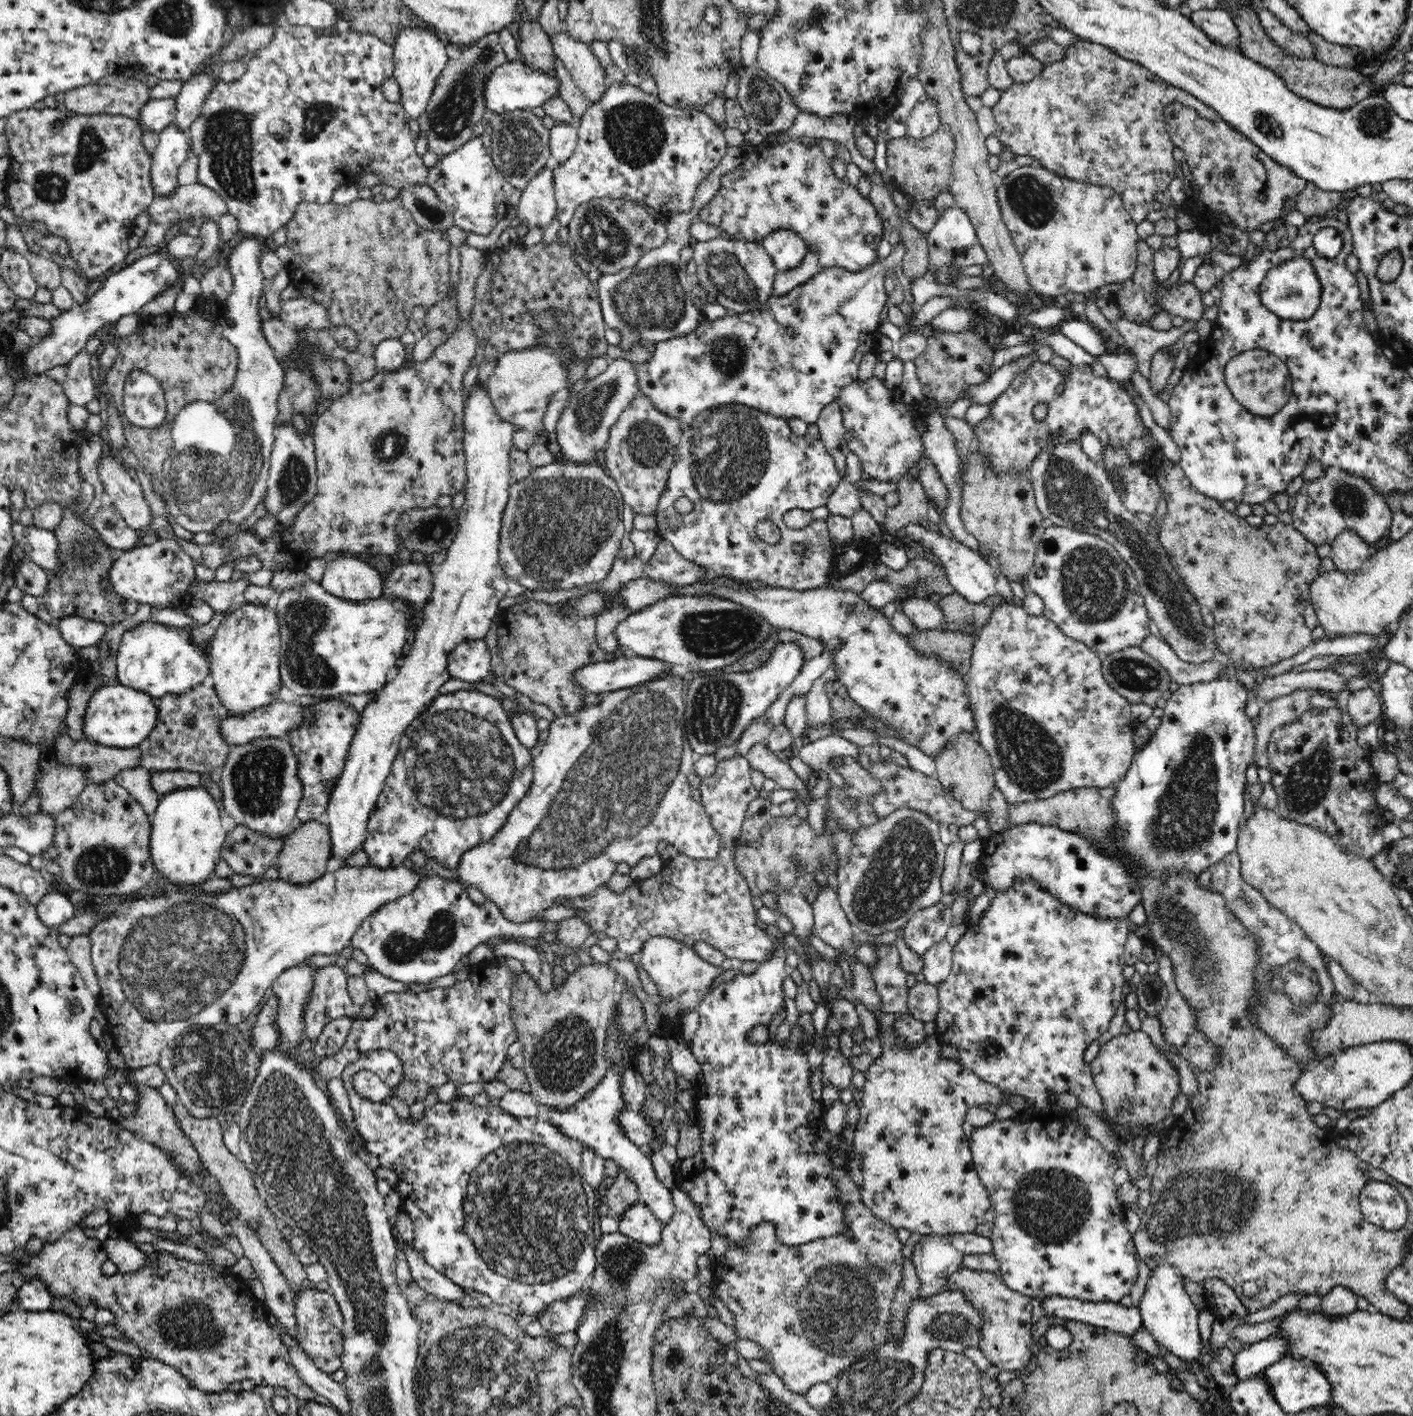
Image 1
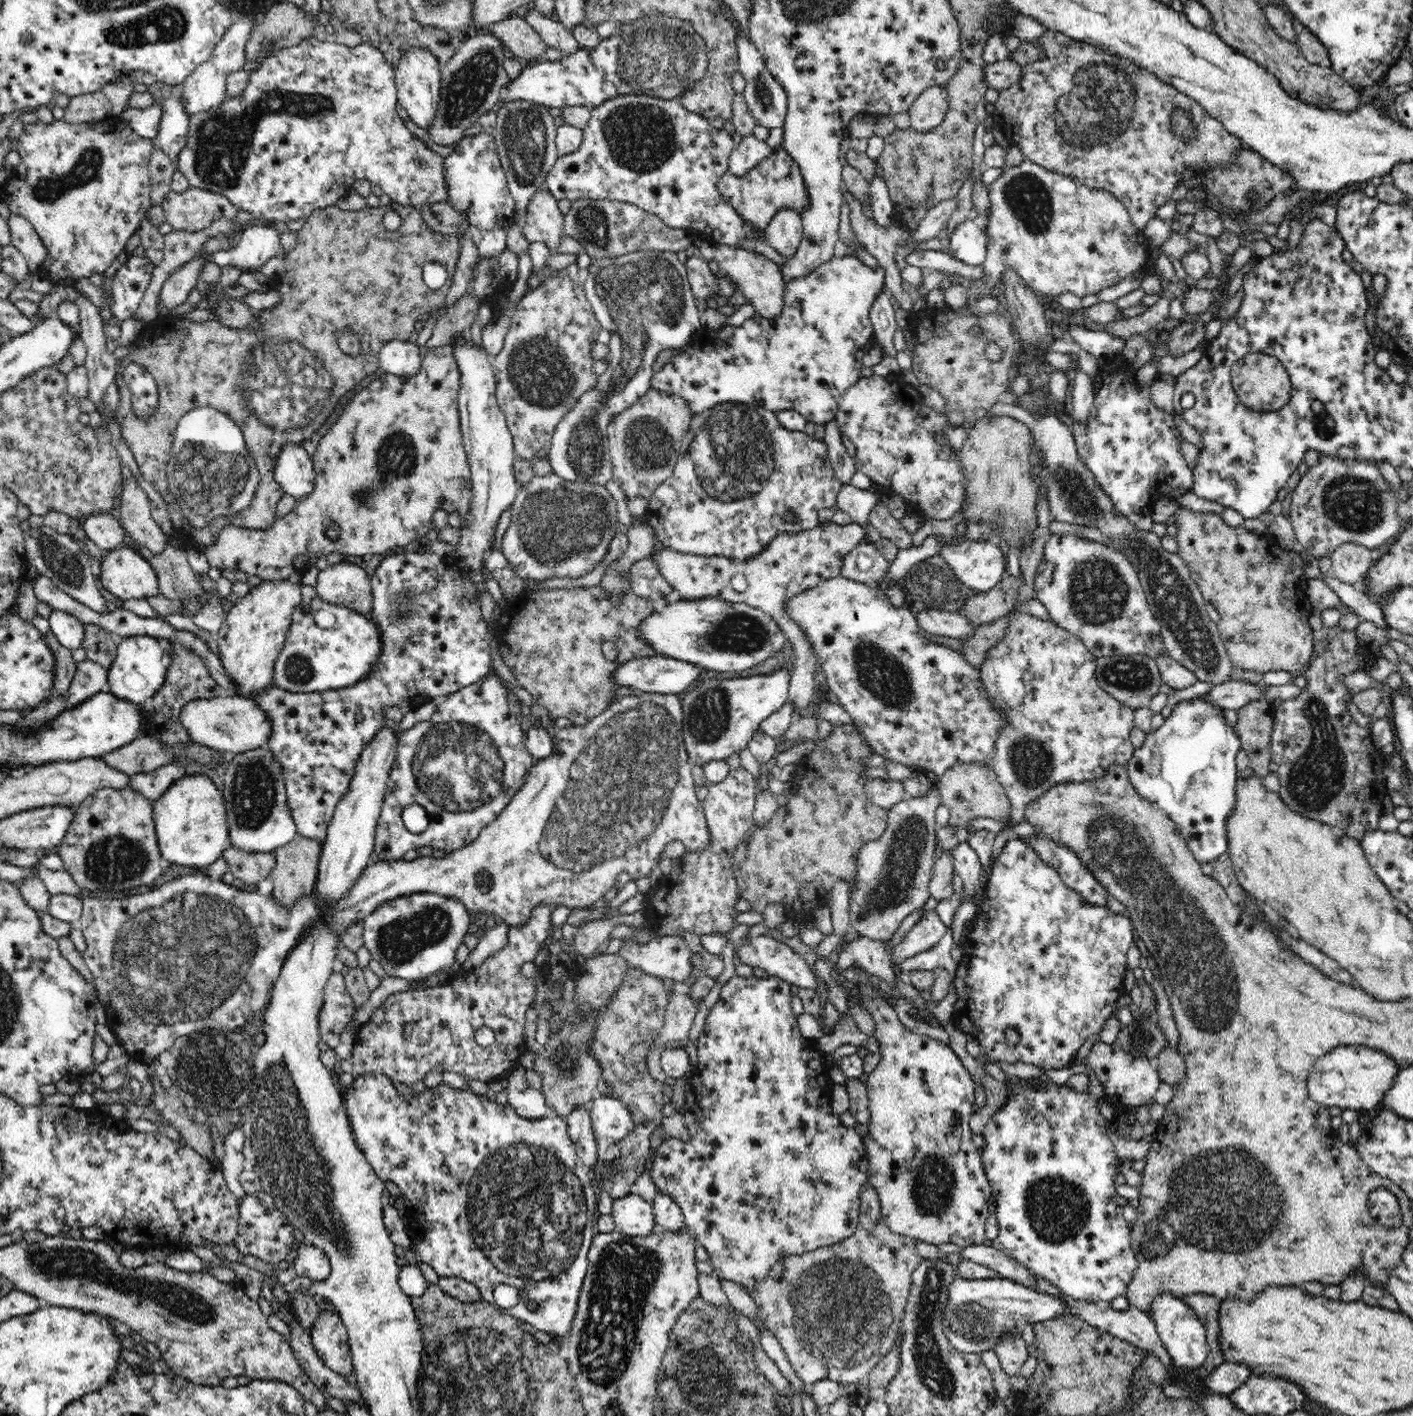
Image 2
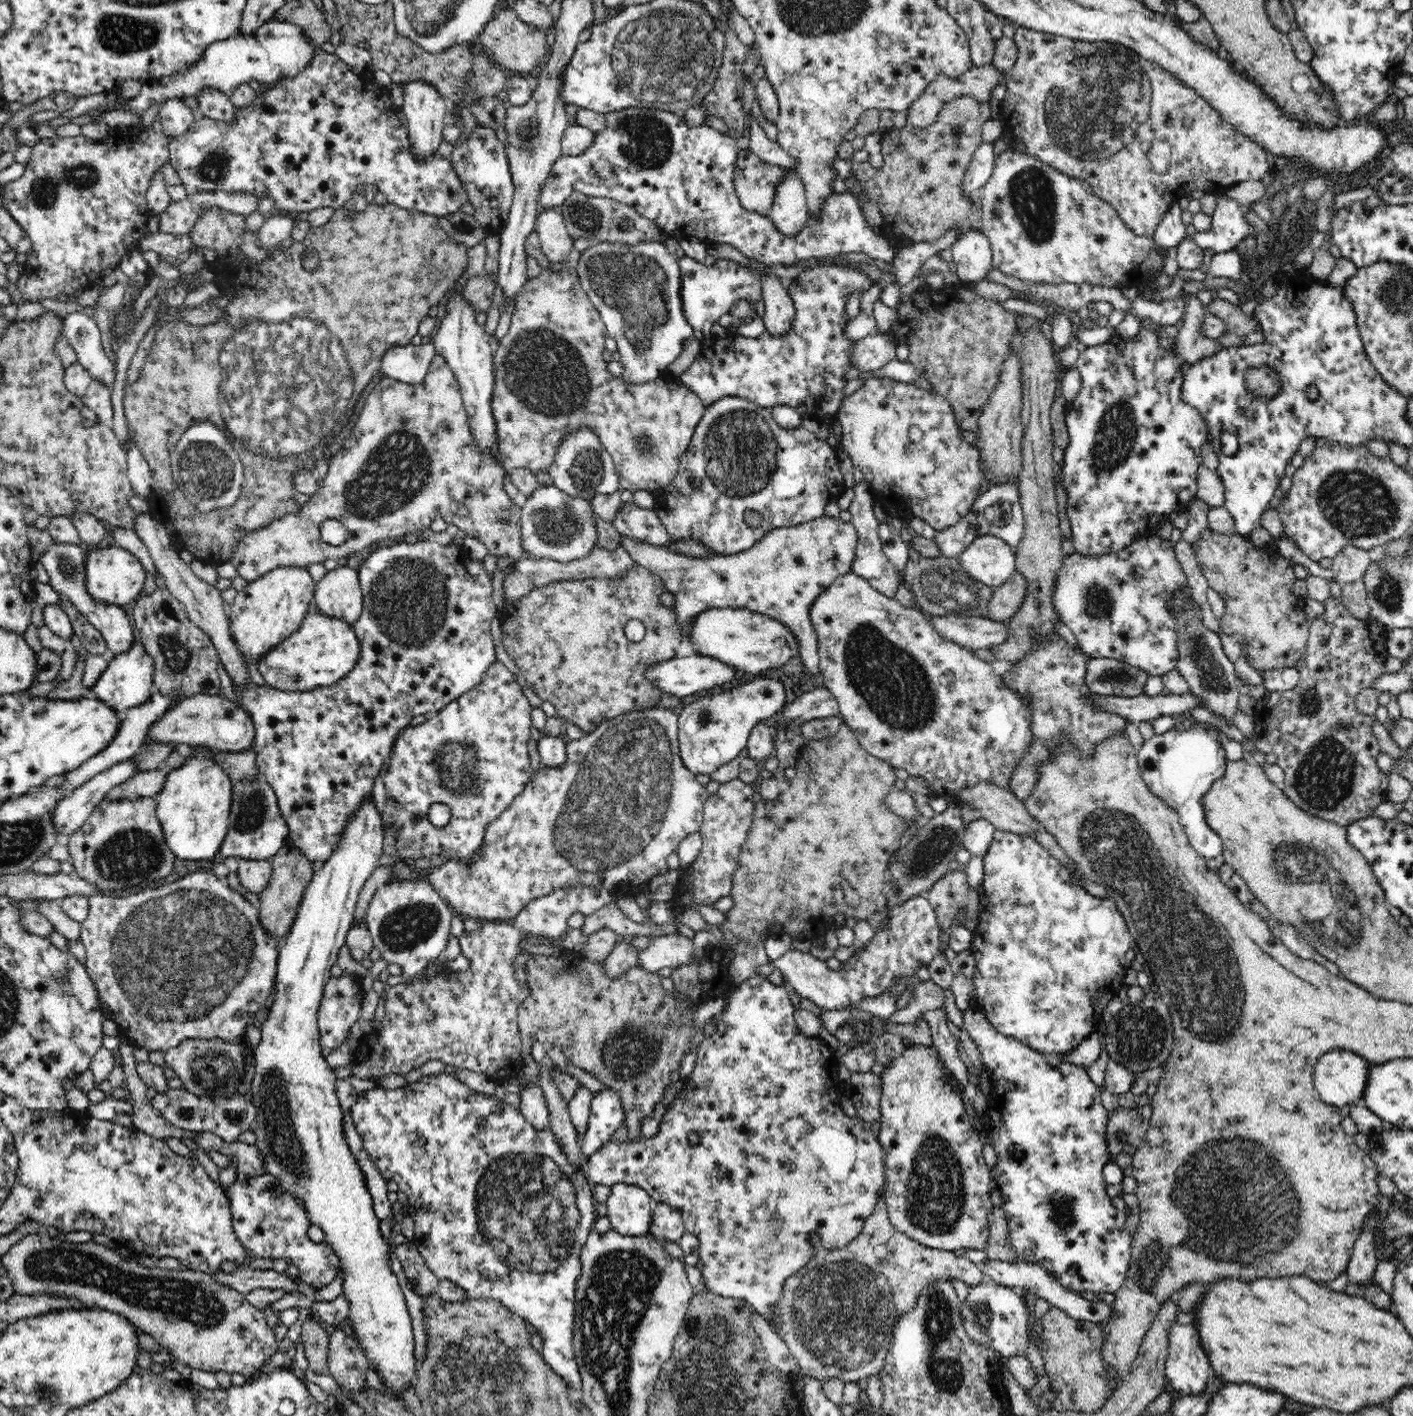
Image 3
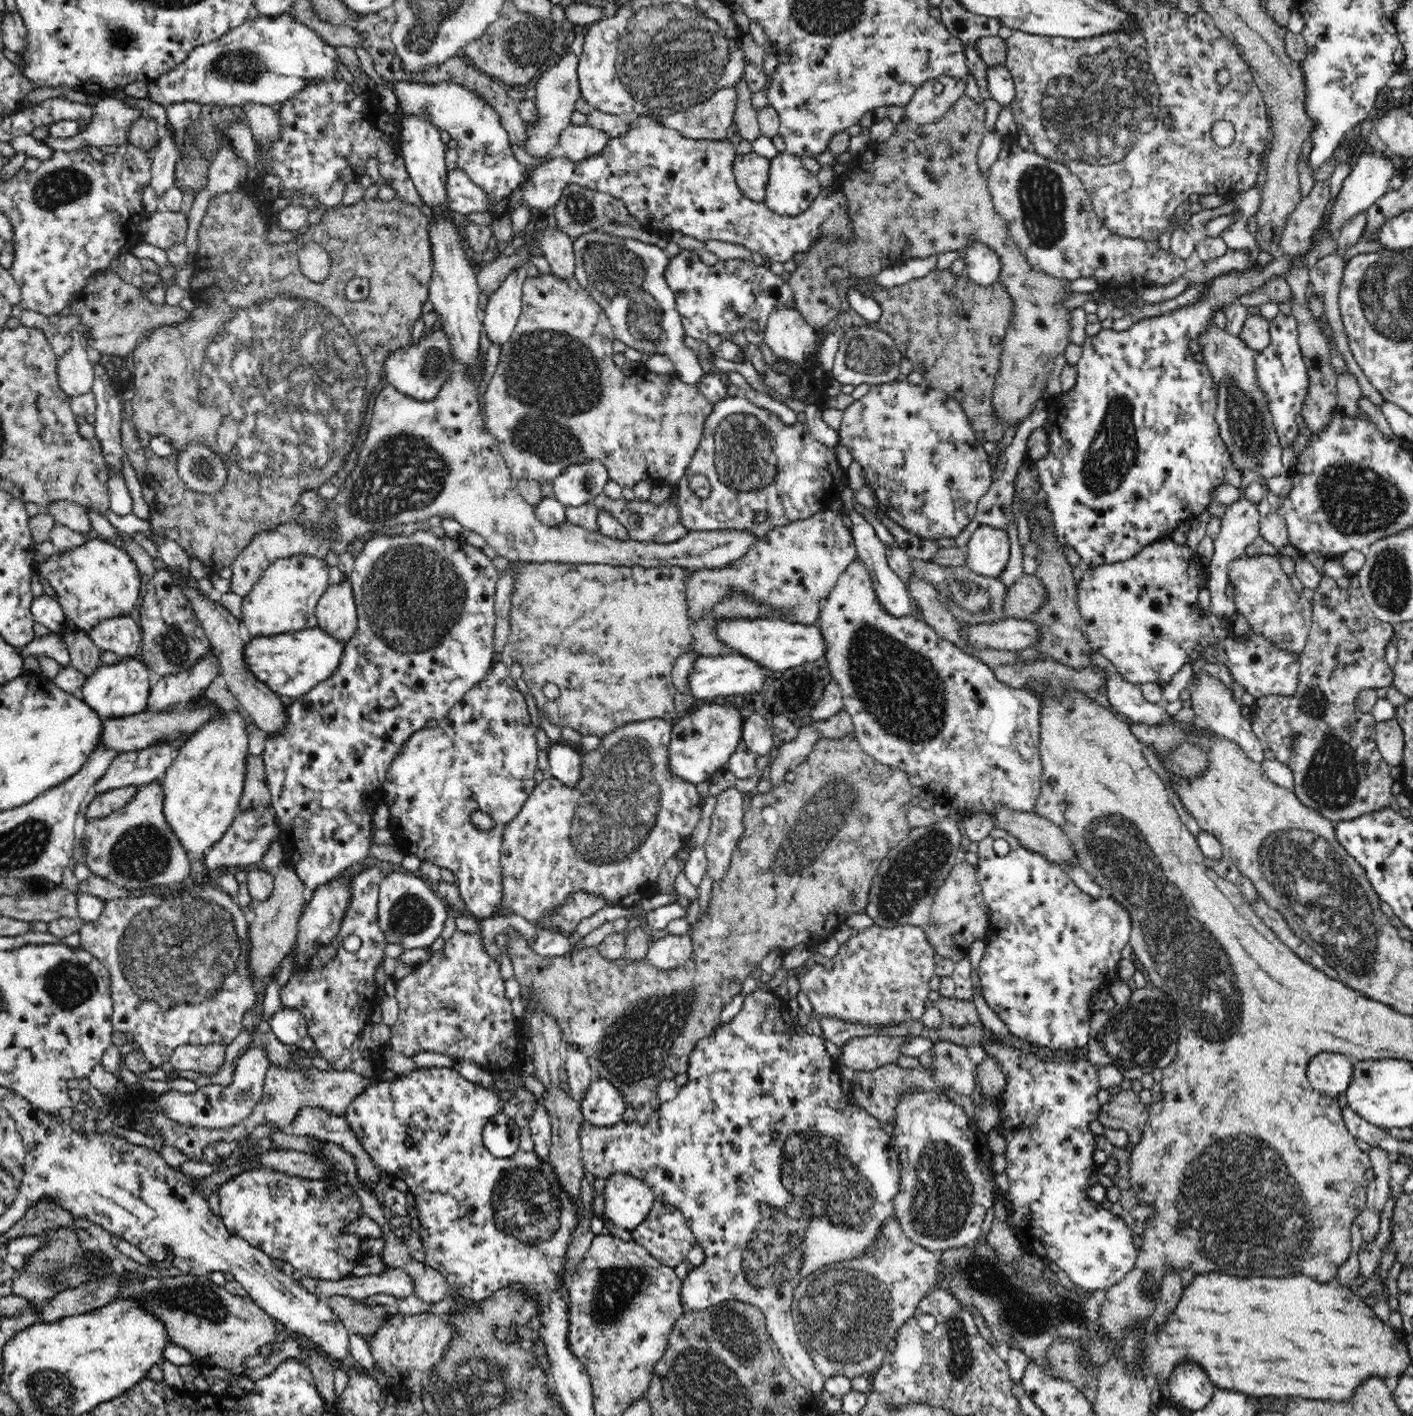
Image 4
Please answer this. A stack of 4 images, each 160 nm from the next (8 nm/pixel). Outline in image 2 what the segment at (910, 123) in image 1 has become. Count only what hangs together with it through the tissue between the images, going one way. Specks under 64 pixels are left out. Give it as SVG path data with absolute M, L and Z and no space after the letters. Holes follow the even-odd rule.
M947 85L931 86L909 107L911 127L921 133L930 132L942 124L949 111Z

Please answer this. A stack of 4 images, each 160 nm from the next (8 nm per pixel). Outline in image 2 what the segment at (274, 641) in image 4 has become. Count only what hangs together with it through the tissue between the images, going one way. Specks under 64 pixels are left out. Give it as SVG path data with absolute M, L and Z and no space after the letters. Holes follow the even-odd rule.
M320 596L313 598L310 610L304 611L300 603L291 612L291 624L285 644L273 666L273 684L284 691L322 692L338 691L356 685L368 678L385 652L380 625L374 617L360 613L346 605L330 604ZM320 610L329 610L336 616L332 628L320 628L314 616Z

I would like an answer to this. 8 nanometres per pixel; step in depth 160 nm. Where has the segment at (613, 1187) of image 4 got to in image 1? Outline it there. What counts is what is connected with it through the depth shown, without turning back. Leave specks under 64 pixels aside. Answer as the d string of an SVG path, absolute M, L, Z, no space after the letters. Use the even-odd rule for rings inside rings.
M634 1203L619 1220L619 1232L646 1246L656 1246L663 1231L661 1220L644 1203Z

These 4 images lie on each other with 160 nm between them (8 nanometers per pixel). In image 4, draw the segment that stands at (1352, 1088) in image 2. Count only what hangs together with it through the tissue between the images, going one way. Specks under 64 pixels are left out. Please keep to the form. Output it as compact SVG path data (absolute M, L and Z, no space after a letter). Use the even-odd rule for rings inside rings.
M1322 1052L1314 1056L1307 1068L1307 1077L1312 1088L1322 1091L1329 1098L1338 1098L1344 1095L1353 1080L1353 1068L1355 1061L1342 1053Z

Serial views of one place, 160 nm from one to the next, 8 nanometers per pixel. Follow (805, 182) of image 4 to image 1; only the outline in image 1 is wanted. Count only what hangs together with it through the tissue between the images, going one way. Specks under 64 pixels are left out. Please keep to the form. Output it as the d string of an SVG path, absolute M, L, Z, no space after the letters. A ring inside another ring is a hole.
M774 231L760 243L772 257L778 271L796 270L804 262L807 254L806 242L803 242L794 231Z

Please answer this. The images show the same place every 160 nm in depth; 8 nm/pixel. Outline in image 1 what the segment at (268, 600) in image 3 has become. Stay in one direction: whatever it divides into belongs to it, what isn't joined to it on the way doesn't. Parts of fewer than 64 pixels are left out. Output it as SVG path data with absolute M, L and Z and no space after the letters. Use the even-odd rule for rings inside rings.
M247 602L245 605L238 607L237 609L228 610L228 614L226 614L222 624L218 626L213 639L210 641L209 667L212 671L214 692L218 695L218 700L222 703L225 712L227 712L229 716L233 716L233 718L236 718L236 716L239 716L239 718L244 718L244 716L252 714L252 712L256 711L257 708L268 706L278 700L278 692L280 687L283 685L283 682L281 681L281 672L279 671L281 641L279 638L278 615L274 613L273 608L274 604L256 605Z

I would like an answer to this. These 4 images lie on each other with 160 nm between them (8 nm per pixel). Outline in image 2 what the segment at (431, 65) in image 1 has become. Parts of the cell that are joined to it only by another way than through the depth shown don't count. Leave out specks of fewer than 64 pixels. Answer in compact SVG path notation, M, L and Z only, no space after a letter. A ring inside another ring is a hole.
M411 46L410 49L404 51L395 69L397 102L406 109L410 120L422 130L428 130L436 117L441 96L441 80L441 62L438 61L437 54L433 54L433 50L428 50L423 46Z

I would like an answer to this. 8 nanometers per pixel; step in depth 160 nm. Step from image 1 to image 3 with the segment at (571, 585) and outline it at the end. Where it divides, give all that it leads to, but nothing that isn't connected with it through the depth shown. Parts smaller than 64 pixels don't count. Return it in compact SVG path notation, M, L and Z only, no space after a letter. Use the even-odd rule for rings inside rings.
M539 484L525 499L520 500L520 549L526 559L550 559L566 563L585 559L593 554L598 544L596 519L590 500L568 496L554 485Z

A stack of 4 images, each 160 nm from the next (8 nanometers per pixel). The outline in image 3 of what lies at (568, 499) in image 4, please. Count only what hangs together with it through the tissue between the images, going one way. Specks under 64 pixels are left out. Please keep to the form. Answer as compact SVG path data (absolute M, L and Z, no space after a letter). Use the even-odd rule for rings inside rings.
M580 425L563 437L548 471L554 486L568 496L579 496L591 501L598 494L614 494L620 488L613 458L602 446L600 436L588 425Z

